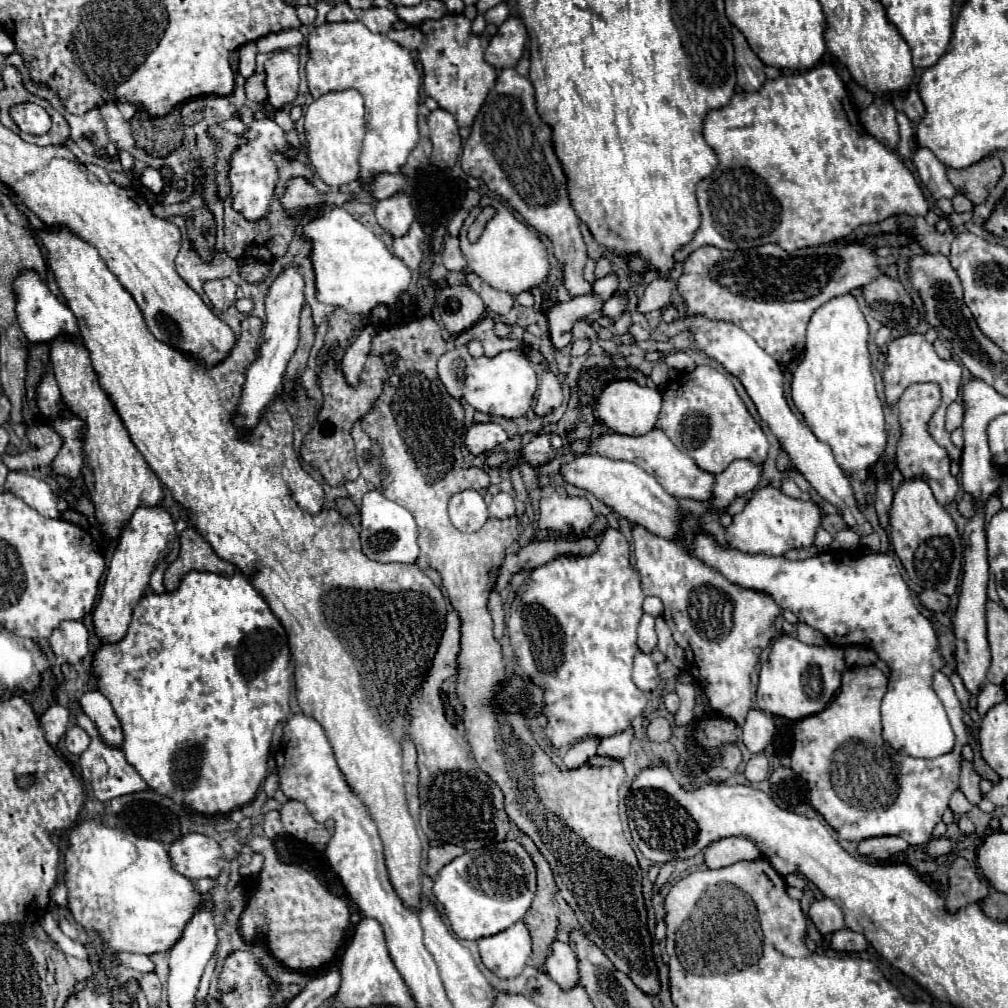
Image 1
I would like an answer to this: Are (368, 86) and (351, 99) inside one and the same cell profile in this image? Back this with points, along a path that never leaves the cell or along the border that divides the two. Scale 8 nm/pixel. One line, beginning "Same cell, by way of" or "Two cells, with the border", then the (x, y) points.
Two cells, with the border (311, 99), (317, 99), (327, 92), (344, 90), (345, 88), (355, 88), (355, 90), (358, 90), (364, 98), (365, 136)

